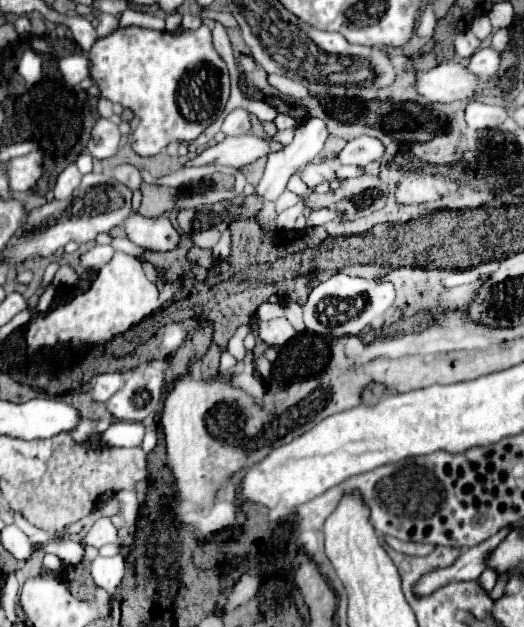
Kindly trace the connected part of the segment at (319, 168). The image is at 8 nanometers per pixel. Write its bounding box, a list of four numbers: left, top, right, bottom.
[301,162,337,188]

